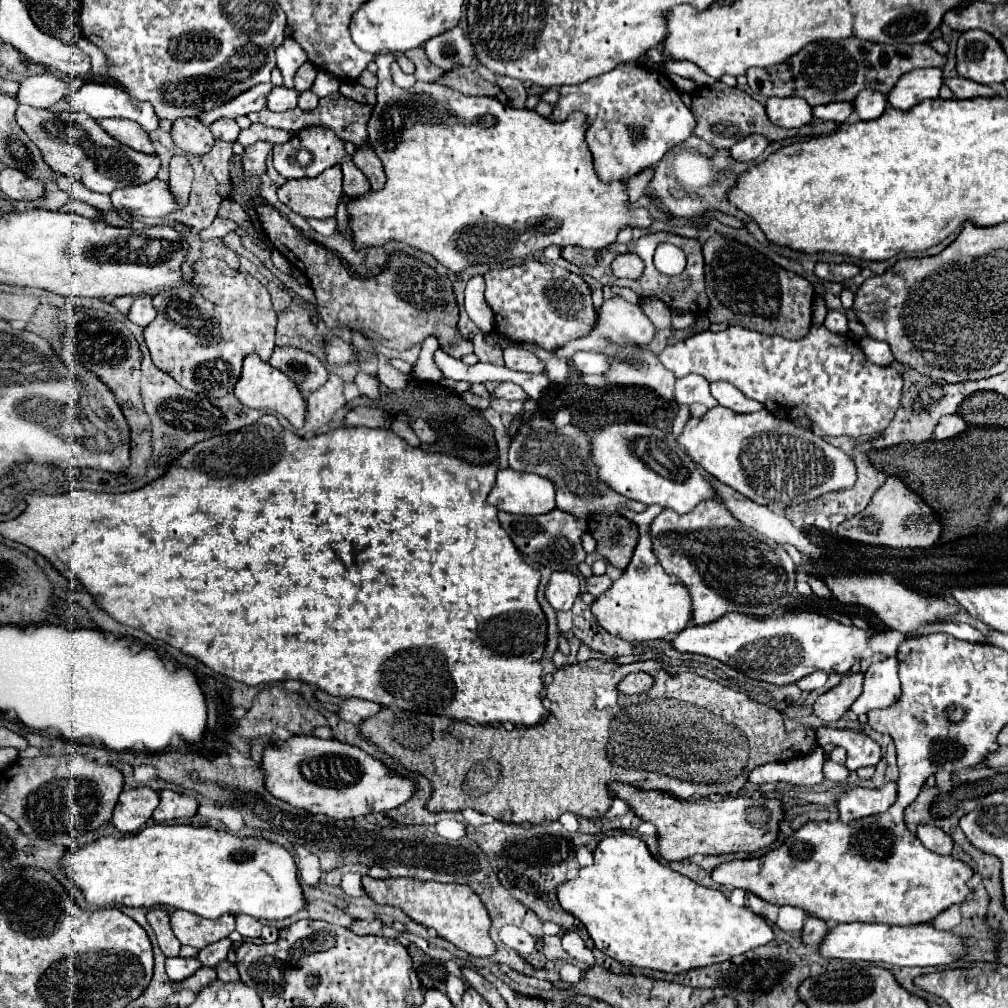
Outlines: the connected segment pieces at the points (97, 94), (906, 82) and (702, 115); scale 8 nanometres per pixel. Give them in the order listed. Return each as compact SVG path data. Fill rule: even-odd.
M94 81L84 85L78 93L72 95L72 101L62 99L52 105L52 111L84 111L90 117L120 117L130 119L142 125L144 131L156 131L160 119L148 101L136 101L128 97L124 89L106 81Z
M914 69L912 73L906 73L896 83L896 89L888 93L888 103L894 109L910 111L914 105L926 99L938 97L938 91L942 87L942 71L940 69Z
M716 81L716 85L712 85L712 87L698 87L692 93L692 113L698 121L694 133L718 149L730 149L732 145L736 145L736 141L742 141L742 137L750 137L750 135L768 137L770 143L782 141L788 137L816 135L812 123L808 123L800 129L782 129L782 127L772 125L764 113L764 107L758 101L754 101L740 87L728 87L722 81Z

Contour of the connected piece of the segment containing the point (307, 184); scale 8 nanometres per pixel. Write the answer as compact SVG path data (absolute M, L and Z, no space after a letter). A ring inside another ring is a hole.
M332 167L326 169L324 173L320 173L314 179L292 179L286 181L280 189L278 189L278 199L290 207L294 213L306 217L306 219L328 219L336 215L336 207L342 201L342 169L340 167Z

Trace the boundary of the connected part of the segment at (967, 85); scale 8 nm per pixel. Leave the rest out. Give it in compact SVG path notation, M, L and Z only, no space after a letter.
M952 77L952 79L944 79L944 85L950 87L950 91L954 93L956 99L972 99L972 97L994 97L996 91L988 85L980 85L962 77Z

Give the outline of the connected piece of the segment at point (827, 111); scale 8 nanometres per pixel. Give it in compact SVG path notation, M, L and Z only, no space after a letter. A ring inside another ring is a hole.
M828 103L828 105L816 105L812 107L812 115L814 119L822 119L822 121L834 121L834 123L844 123L850 119L854 107L852 103Z

